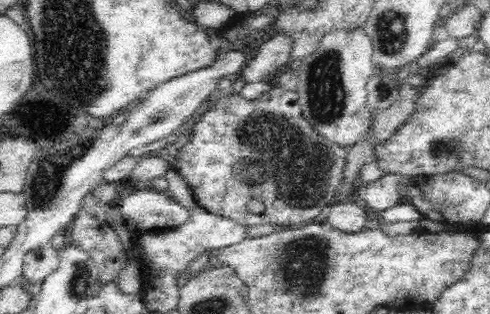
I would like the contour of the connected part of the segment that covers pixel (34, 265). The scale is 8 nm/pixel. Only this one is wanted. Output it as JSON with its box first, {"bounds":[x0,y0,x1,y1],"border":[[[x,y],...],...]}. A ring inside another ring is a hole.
{"bounds":[23,244,60,284],"border":[[[46,244],[37,250],[25,253],[23,259],[23,279],[30,284],[44,282],[54,270],[59,268],[60,250]]]}

